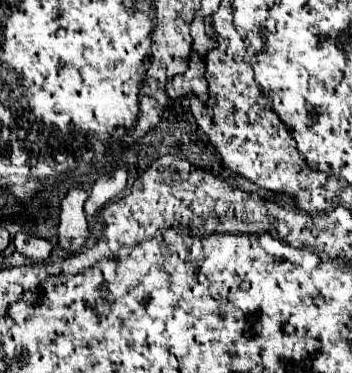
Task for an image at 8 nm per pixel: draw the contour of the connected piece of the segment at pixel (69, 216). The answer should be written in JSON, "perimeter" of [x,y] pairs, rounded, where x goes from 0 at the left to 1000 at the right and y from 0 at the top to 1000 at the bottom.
{"perimeter":[[[222,499],[222,504],[205,504],[170,547],[165,654],[193,681],[233,670],[250,638],[250,595],[239,574],[244,531],[250,531],[250,509]]]}

